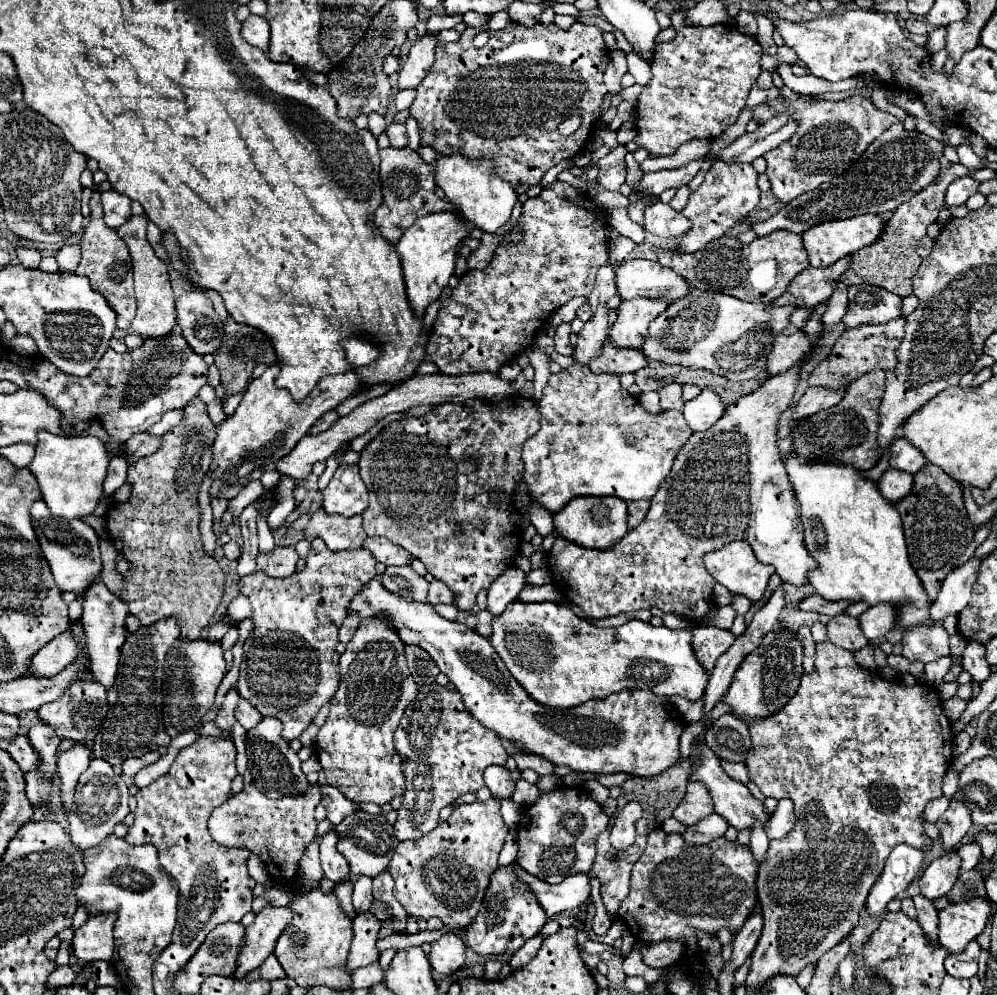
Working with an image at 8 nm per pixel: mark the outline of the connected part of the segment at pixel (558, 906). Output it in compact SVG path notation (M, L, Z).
M512 863L512 869L516 877L520 877L520 881L524 881L524 885L532 889L532 893L536 893L536 901L540 901L540 907L544 909L544 913L548 913L548 917L554 917L564 911L572 911L588 903L590 899L590 883L588 883L588 877L582 873L574 877L566 877L558 885L548 885L532 877L524 869L520 869L520 865L516 863Z

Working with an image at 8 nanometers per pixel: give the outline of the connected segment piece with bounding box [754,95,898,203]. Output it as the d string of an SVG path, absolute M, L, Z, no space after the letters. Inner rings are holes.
M860 95L848 97L844 101L804 101L798 99L796 103L786 105L780 97L774 99L774 107L760 105L754 109L754 117L768 119L778 111L788 111L798 119L798 133L780 145L778 149L764 155L768 161L766 175L772 183L772 193L782 201L790 203L802 193L808 193L822 183L834 179L836 175L844 173L864 151L866 147L876 141L890 125L898 123L898 119L886 111L880 111L872 105L870 99Z

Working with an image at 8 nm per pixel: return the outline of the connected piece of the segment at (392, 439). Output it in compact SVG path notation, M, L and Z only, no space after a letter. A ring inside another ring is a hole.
M508 397L508 399L502 399L498 403L488 403L488 401L480 401L480 399L474 399L474 401L466 401L466 403L458 403L458 405L452 405L452 403L446 403L446 405L436 405L428 415L424 417L404 417L404 419L398 419L390 425L386 425L374 441L370 441L362 453L360 453L360 473L362 473L362 479L368 487L368 493L370 493L370 507L362 513L364 517L364 529L370 537L386 537L390 539L392 543L404 547L412 557L420 559L424 565L426 565L426 571L446 583L450 587L450 591L454 593L454 605L460 609L460 611L470 611L476 603L476 595L478 591L482 589L488 589L492 585L492 581L496 577L500 577L500 573L504 573L504 569L512 567L514 565L514 557L516 553L520 551L520 541L522 541L522 529L518 527L516 521L510 519L510 515L514 513L512 509L512 499L514 499L514 489L518 487L518 483L522 481L522 471L524 471L524 463L522 463L522 445L526 439L530 439L532 435L536 435L540 429L540 413L538 413L538 403L532 401L532 399L524 399L524 397ZM490 491L498 493L498 499L500 499L500 505L492 505L492 499L490 499ZM456 523L460 523L462 531L460 533L454 533L456 529Z

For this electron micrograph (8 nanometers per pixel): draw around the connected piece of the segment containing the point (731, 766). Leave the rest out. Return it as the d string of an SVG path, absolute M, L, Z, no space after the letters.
M720 759L720 765L732 779L736 779L740 783L748 783L748 769L746 769L744 763L732 763L732 761Z

